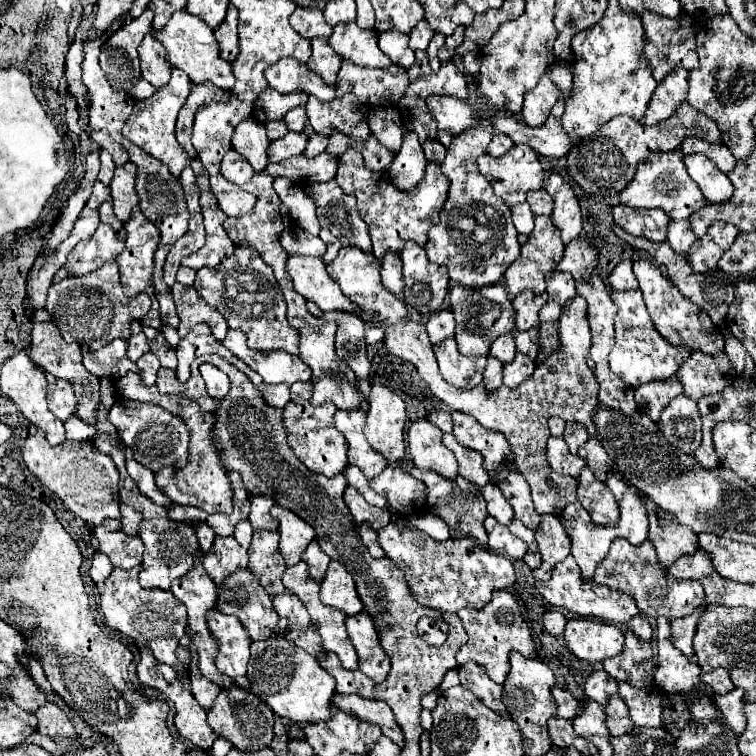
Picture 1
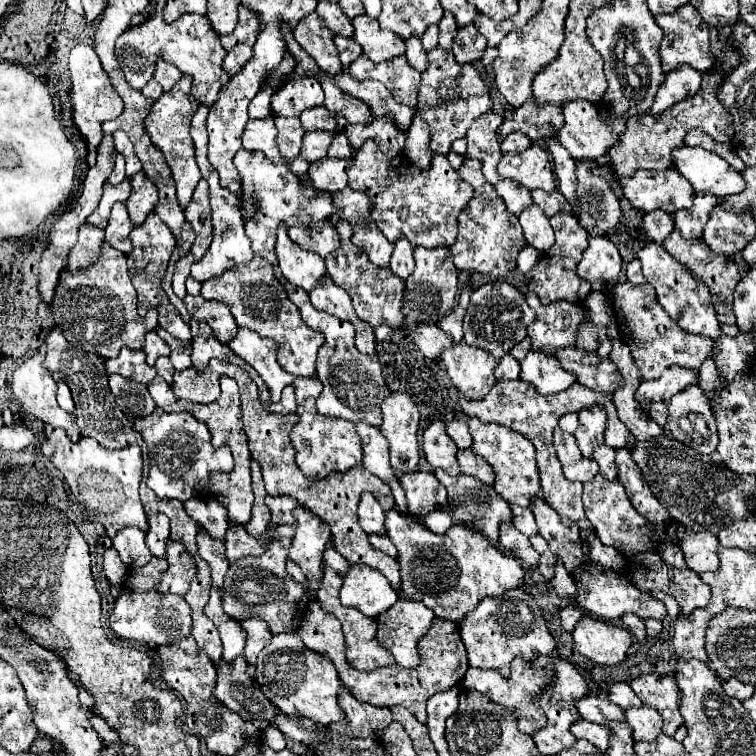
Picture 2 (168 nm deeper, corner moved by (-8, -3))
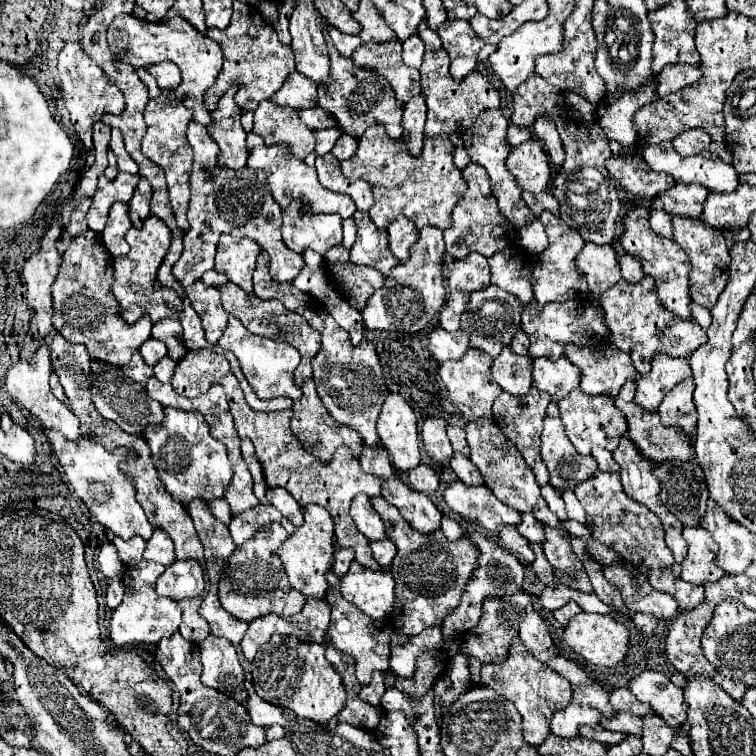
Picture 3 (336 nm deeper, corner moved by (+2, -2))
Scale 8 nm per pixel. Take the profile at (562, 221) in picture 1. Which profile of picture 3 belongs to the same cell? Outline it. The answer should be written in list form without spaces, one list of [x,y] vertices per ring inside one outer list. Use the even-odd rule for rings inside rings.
[[[538,118],[534,122],[534,134],[542,142],[542,146],[546,148],[552,166],[556,170],[560,170],[560,164],[564,164],[564,148],[562,148],[562,140],[558,136],[554,122],[550,122],[548,118]]]

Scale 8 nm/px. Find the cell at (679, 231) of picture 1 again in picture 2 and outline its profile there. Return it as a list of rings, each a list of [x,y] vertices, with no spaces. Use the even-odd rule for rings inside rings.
[[[696,193],[694,205],[690,209],[682,209],[682,211],[674,213],[674,221],[676,221],[676,227],[680,229],[680,233],[686,235],[686,239],[698,239],[702,235],[702,227],[706,225],[706,219],[716,203],[718,203],[718,199],[714,199],[714,195]]]

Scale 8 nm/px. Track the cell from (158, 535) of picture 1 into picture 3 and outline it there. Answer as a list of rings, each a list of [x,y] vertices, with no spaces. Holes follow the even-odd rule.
[[[174,560],[156,580],[156,594],[172,600],[194,598],[204,592],[204,576],[198,562]]]

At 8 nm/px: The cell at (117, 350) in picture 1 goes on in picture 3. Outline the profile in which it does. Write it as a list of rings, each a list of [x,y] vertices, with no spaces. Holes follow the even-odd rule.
[[[138,352],[132,354],[132,360],[122,368],[122,372],[124,372],[128,378],[136,380],[138,384],[142,384],[142,386],[146,386],[146,380],[154,374],[152,368],[142,360],[142,356],[140,356]]]

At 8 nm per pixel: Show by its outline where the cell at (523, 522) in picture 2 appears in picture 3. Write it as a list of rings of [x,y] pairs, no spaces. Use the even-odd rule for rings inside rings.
[[[522,514],[522,522],[516,528],[530,542],[542,542],[544,540],[542,524],[536,518],[532,518],[532,514]]]

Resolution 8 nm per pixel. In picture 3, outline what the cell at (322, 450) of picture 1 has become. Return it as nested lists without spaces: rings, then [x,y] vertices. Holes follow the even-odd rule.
[[[310,378],[304,386],[302,386],[302,398],[294,402],[292,406],[292,434],[296,436],[296,440],[304,446],[304,450],[308,454],[312,454],[314,458],[318,458],[320,462],[330,462],[332,454],[338,446],[348,446],[352,450],[354,456],[358,456],[362,452],[362,438],[356,430],[348,428],[348,426],[340,426],[338,422],[334,422],[328,414],[328,410],[322,406],[318,394],[316,394],[316,386],[314,380]]]

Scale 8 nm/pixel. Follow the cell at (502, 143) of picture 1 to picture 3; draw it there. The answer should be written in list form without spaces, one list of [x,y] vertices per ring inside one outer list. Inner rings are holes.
[[[510,124],[510,126],[508,126],[508,138],[506,138],[506,140],[508,140],[508,144],[510,144],[512,148],[514,148],[514,146],[520,146],[522,142],[530,140],[530,130]]]

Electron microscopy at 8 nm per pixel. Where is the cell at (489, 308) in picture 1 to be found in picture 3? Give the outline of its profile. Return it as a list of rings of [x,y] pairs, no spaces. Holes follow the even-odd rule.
[[[490,284],[484,290],[476,290],[470,294],[468,310],[460,318],[460,330],[468,330],[470,346],[488,352],[490,356],[498,356],[504,346],[510,344],[516,330],[520,330],[520,316],[522,316],[520,302],[516,302],[514,294],[500,290],[498,286]]]

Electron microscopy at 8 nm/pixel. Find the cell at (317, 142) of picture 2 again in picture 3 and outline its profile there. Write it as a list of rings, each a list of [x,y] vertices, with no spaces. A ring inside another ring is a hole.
[[[340,128],[316,130],[316,148],[314,148],[314,152],[316,152],[318,156],[324,156],[324,154],[328,154],[328,152],[332,150],[334,142],[340,138],[340,134],[342,134],[342,130],[340,130]]]

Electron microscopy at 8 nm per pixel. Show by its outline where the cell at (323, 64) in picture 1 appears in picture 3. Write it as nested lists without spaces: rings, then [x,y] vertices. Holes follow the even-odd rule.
[[[330,28],[330,38],[332,38],[336,50],[338,50],[342,56],[348,56],[348,58],[350,58],[352,52],[360,46],[360,38],[356,38],[356,36],[348,36],[348,34],[342,34],[342,32],[338,32],[336,28]]]

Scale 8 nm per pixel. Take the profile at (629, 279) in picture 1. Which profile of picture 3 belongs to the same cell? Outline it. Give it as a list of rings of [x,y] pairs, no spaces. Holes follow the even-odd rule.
[[[624,254],[620,258],[620,270],[622,270],[622,278],[628,282],[640,282],[644,278],[640,262],[636,258],[632,258],[630,254]]]

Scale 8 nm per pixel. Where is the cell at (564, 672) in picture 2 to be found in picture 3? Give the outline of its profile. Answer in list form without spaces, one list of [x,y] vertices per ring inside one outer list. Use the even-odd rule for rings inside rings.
[[[552,656],[546,664],[554,672],[558,672],[560,676],[564,676],[568,682],[572,682],[572,699],[570,704],[564,710],[556,710],[556,714],[552,714],[552,718],[550,718],[550,730],[552,730],[552,734],[556,734],[560,738],[574,738],[574,736],[578,736],[578,728],[580,726],[584,726],[584,724],[596,726],[600,722],[600,716],[610,718],[614,714],[609,701],[609,693],[604,692],[576,662],[572,662],[572,660],[564,658],[564,656]]]

